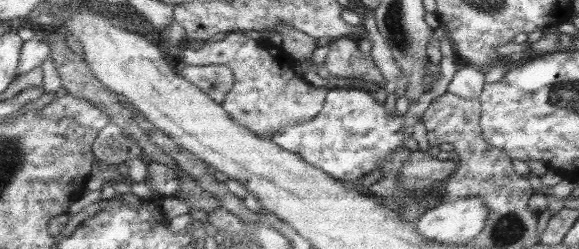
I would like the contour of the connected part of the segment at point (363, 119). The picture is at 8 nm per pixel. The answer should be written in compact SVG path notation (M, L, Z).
M329 88L319 112L311 120L299 121L299 123L287 123L277 128L277 131L271 133L270 139L273 144L281 150L291 152L299 156L306 164L319 169L335 178L335 180L345 184L347 188L359 186L361 177L369 174L372 170L381 167L381 162L397 148L402 148L403 140L408 136L403 133L401 128L401 115L395 114L395 111L389 111L385 105L378 104L373 98L373 94L360 89L339 89Z

